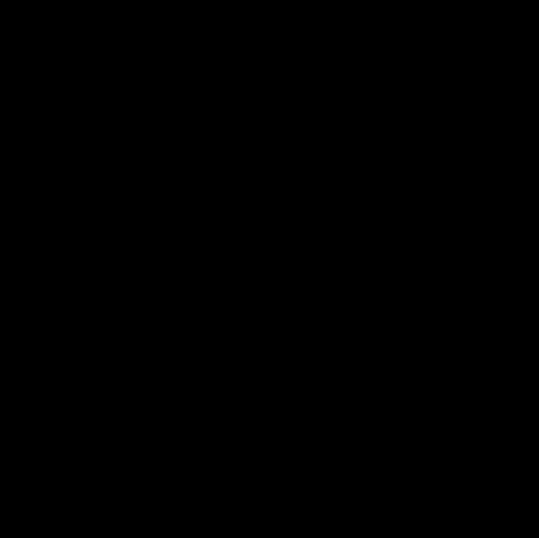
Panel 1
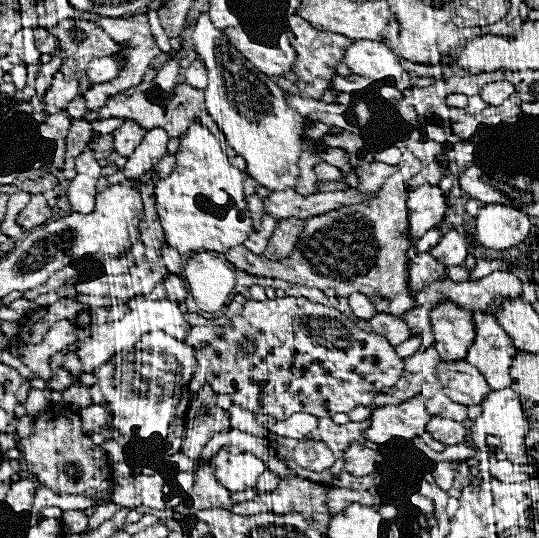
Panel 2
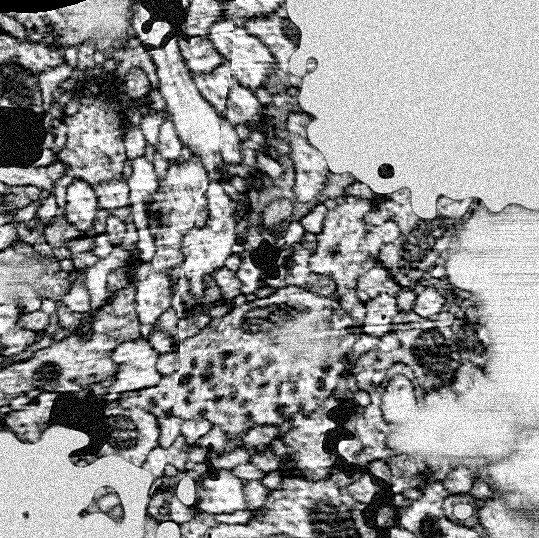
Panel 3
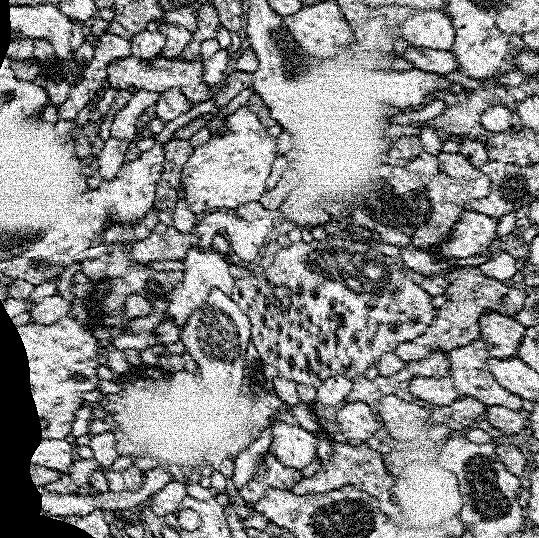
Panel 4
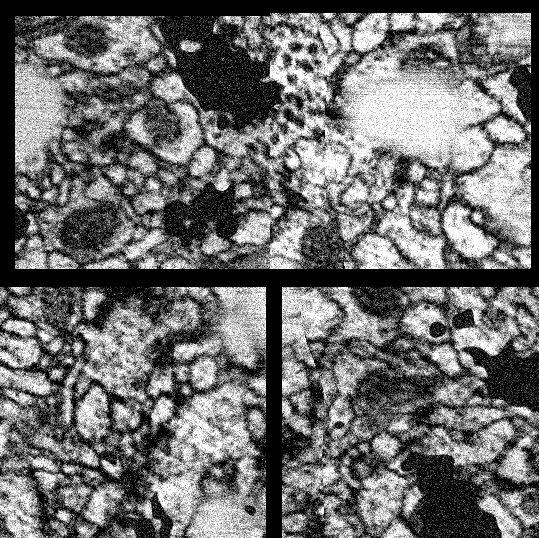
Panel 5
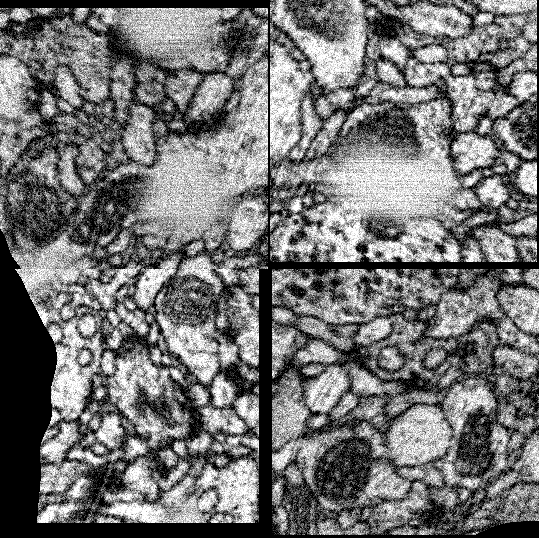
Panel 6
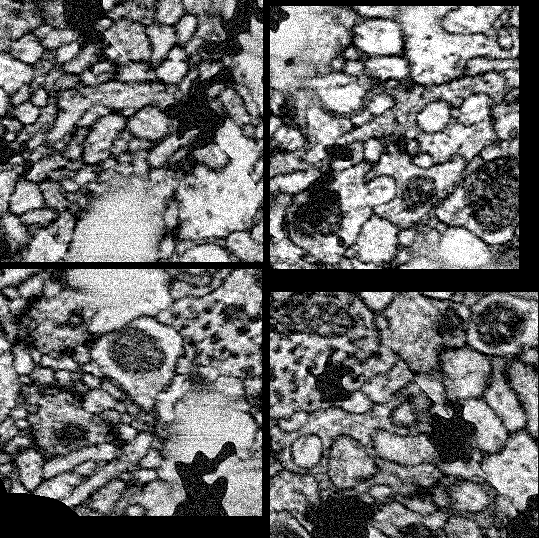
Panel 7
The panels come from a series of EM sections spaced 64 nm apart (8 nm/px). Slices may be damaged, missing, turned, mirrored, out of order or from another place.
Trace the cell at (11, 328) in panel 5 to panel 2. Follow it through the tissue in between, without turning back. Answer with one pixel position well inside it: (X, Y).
(24, 50)

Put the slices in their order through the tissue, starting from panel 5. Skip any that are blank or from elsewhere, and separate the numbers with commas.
5, 3, 7, 4, 2, 6

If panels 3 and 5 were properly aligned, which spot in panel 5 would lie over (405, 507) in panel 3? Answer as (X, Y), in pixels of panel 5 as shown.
(380, 214)

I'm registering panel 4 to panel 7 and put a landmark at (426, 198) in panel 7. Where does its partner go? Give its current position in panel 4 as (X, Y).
(524, 198)

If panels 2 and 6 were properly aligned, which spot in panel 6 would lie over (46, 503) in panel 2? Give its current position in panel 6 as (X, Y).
(136, 439)

